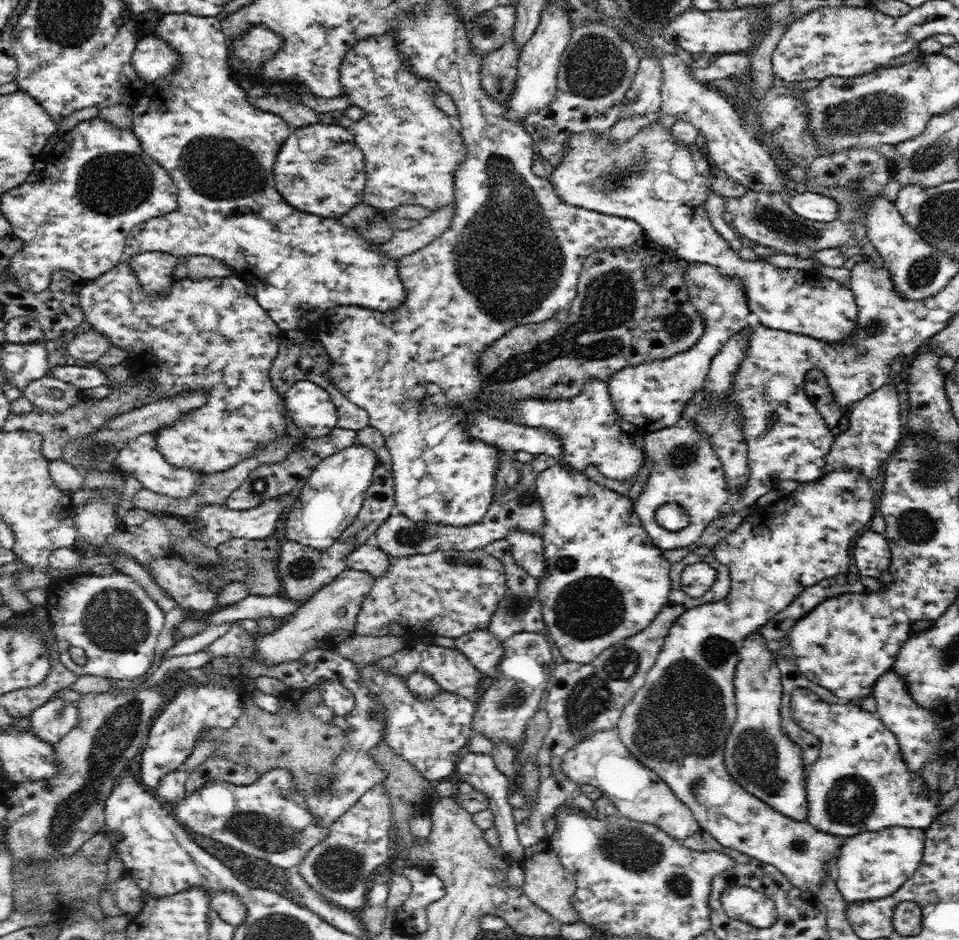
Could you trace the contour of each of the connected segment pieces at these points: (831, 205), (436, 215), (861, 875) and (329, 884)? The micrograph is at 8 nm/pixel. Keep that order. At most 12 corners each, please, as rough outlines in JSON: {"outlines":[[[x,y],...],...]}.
{"outlines":[[[812,191],[789,198],[802,218],[838,219],[838,201]],[[404,204],[398,218],[418,220],[380,246],[398,261],[448,230],[454,204],[435,210]],[[924,829],[843,839],[837,888],[848,903],[894,894],[919,868]],[[372,786],[298,866],[348,910],[389,858],[391,802]]]}

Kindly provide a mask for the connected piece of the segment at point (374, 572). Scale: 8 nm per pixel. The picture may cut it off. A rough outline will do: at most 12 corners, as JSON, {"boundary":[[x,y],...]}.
{"boundary":[[364,543],[348,552],[350,570],[380,578],[390,566],[390,556]]}

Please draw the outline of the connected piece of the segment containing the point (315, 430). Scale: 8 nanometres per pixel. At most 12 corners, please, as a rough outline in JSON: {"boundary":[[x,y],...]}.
{"boundary":[[310,381],[285,394],[287,414],[303,438],[337,426],[331,394]]}

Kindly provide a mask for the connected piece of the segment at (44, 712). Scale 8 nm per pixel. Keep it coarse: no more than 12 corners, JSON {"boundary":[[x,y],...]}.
{"boundary":[[51,698],[29,716],[31,733],[56,744],[77,724],[73,702]]}

